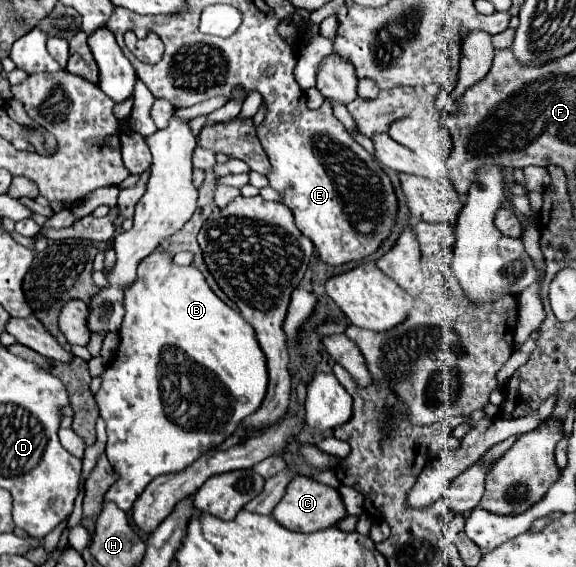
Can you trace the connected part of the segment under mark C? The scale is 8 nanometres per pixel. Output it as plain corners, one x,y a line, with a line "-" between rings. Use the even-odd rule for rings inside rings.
298,474
298,478
292,478
286,486
286,494
284,498
276,504
272,518
282,524
288,530
296,530
296,532
316,532
328,526
334,526
340,518
346,516
342,498
338,494
338,490
310,478
304,474

